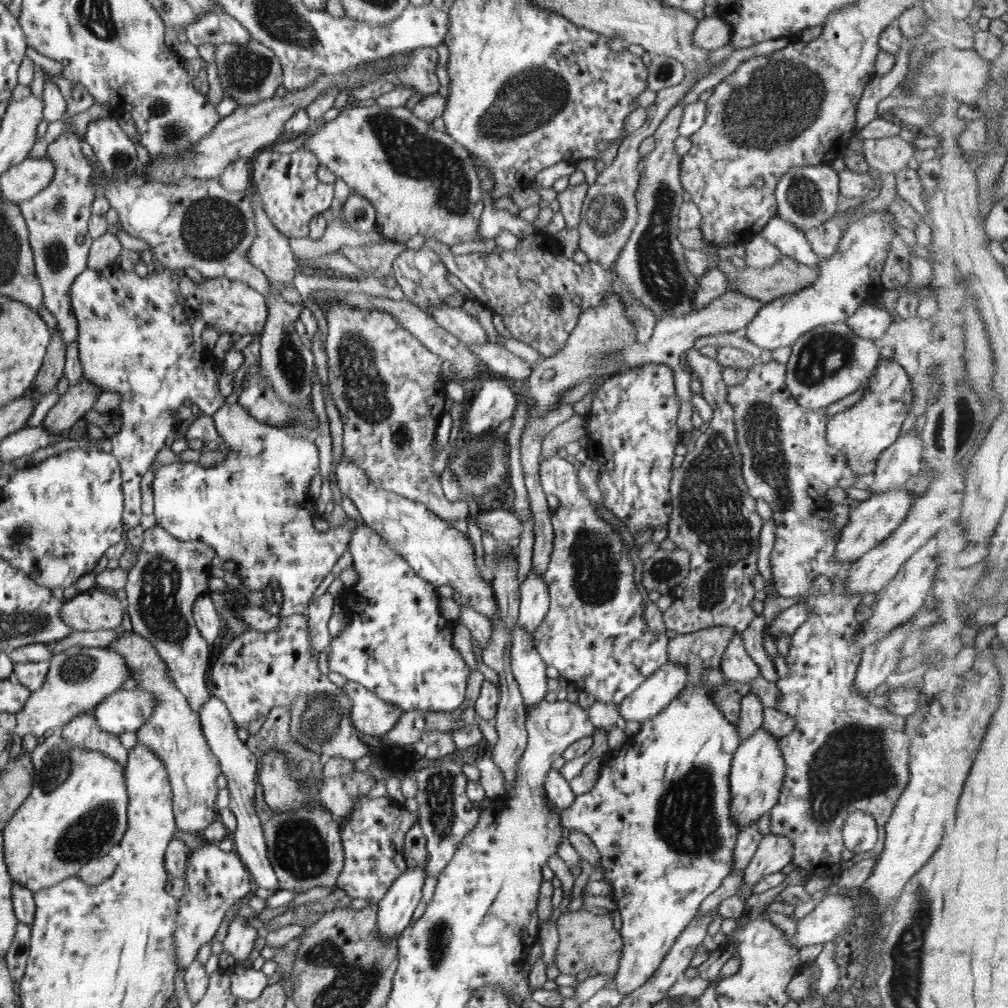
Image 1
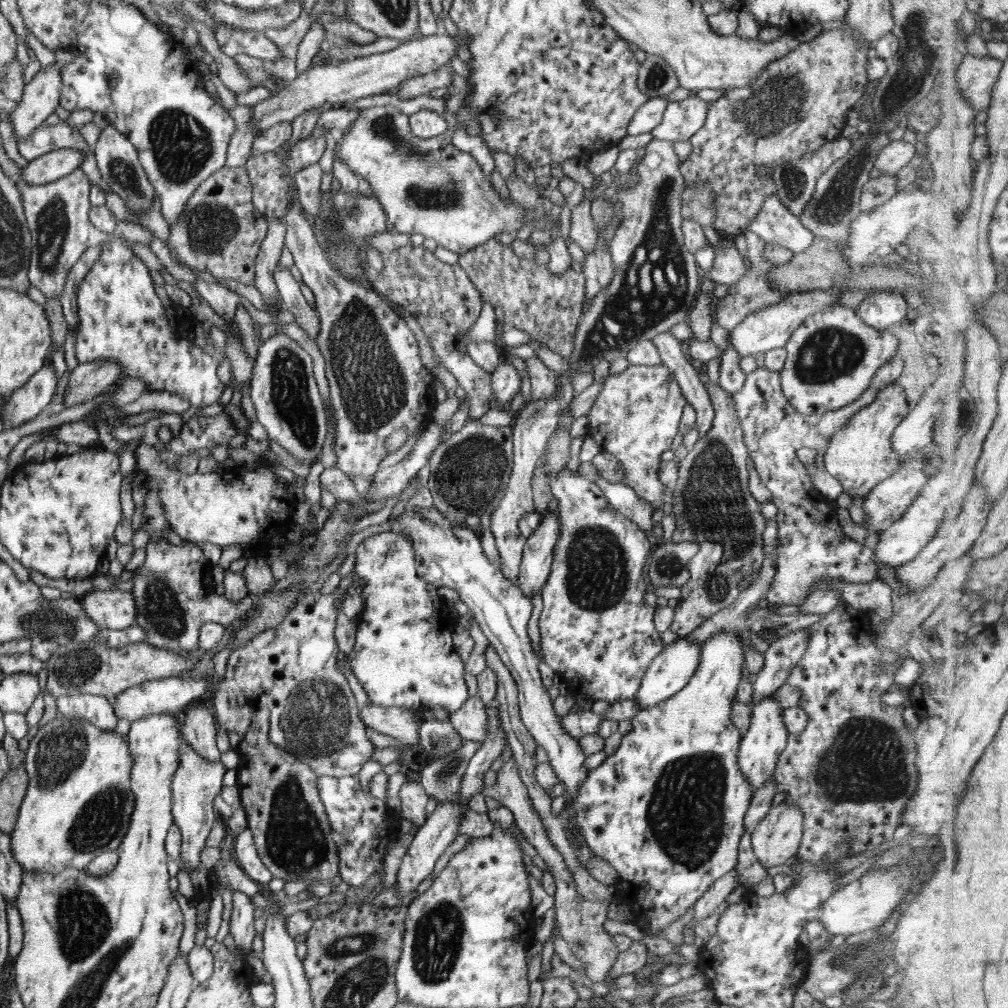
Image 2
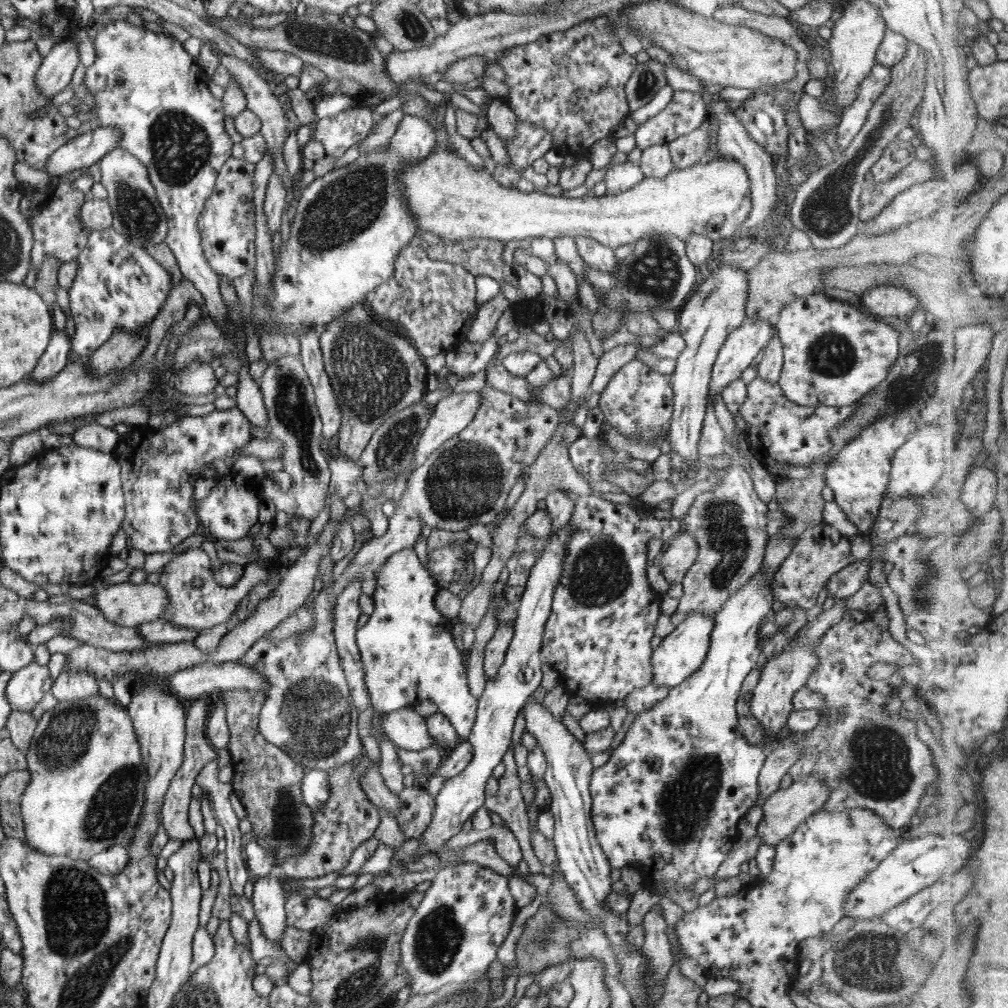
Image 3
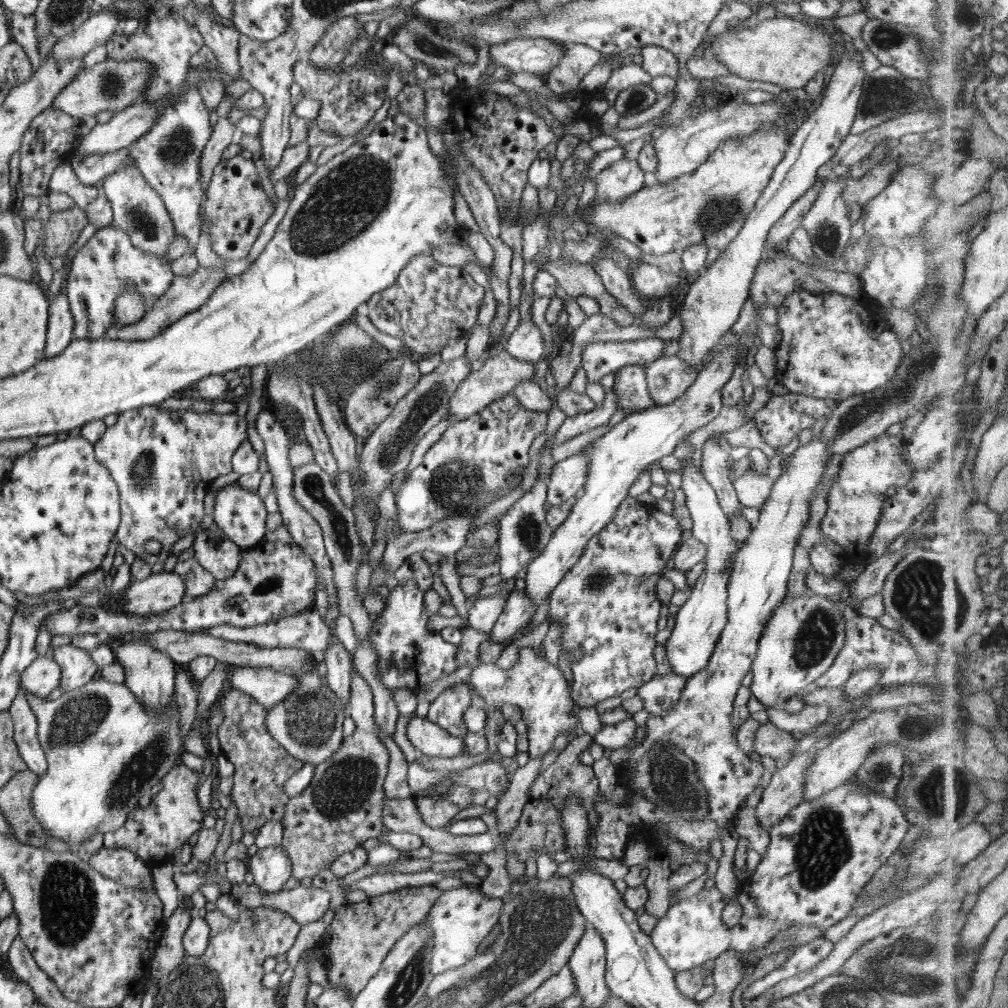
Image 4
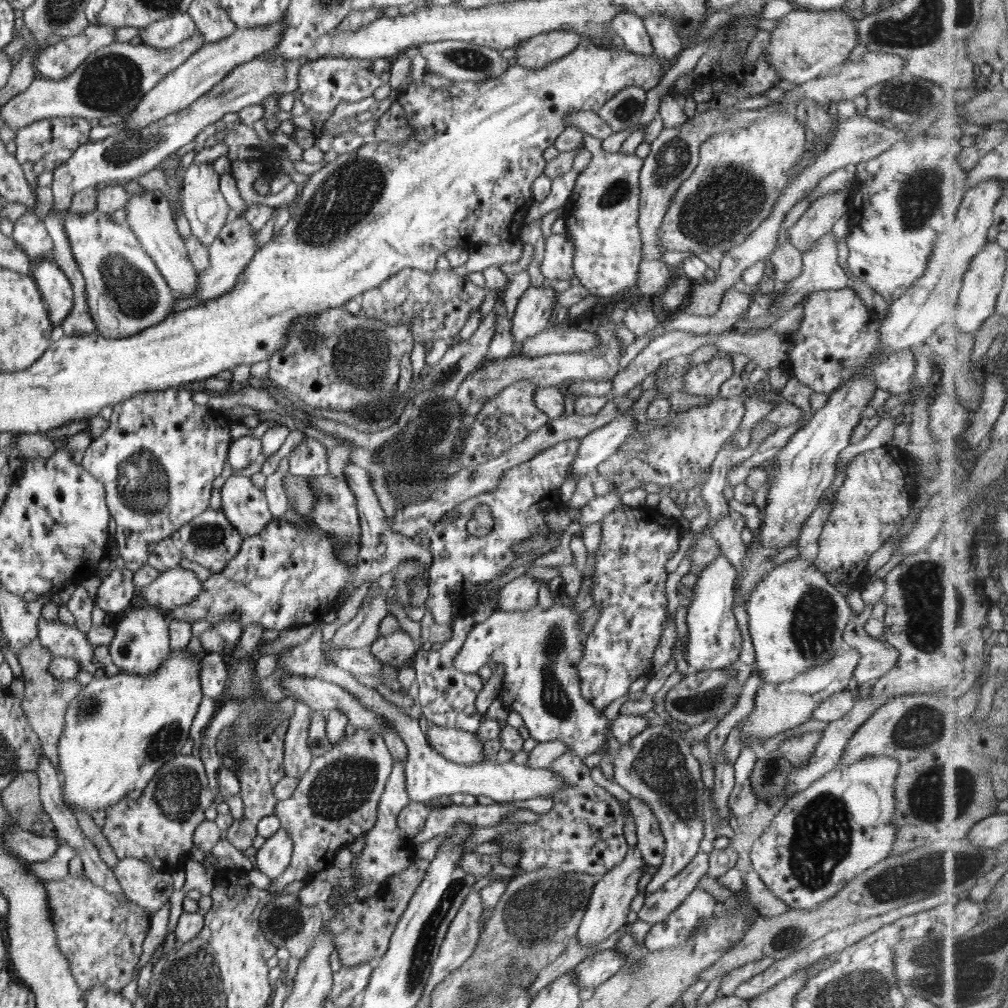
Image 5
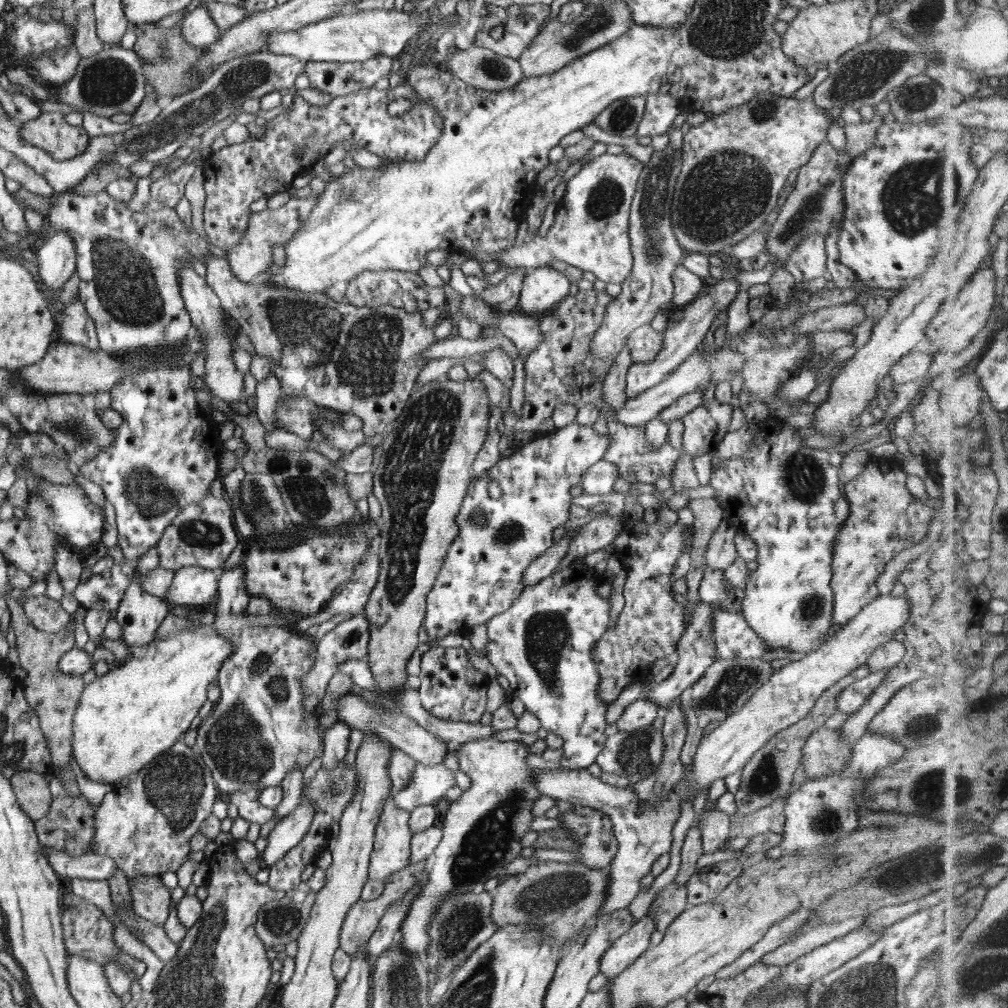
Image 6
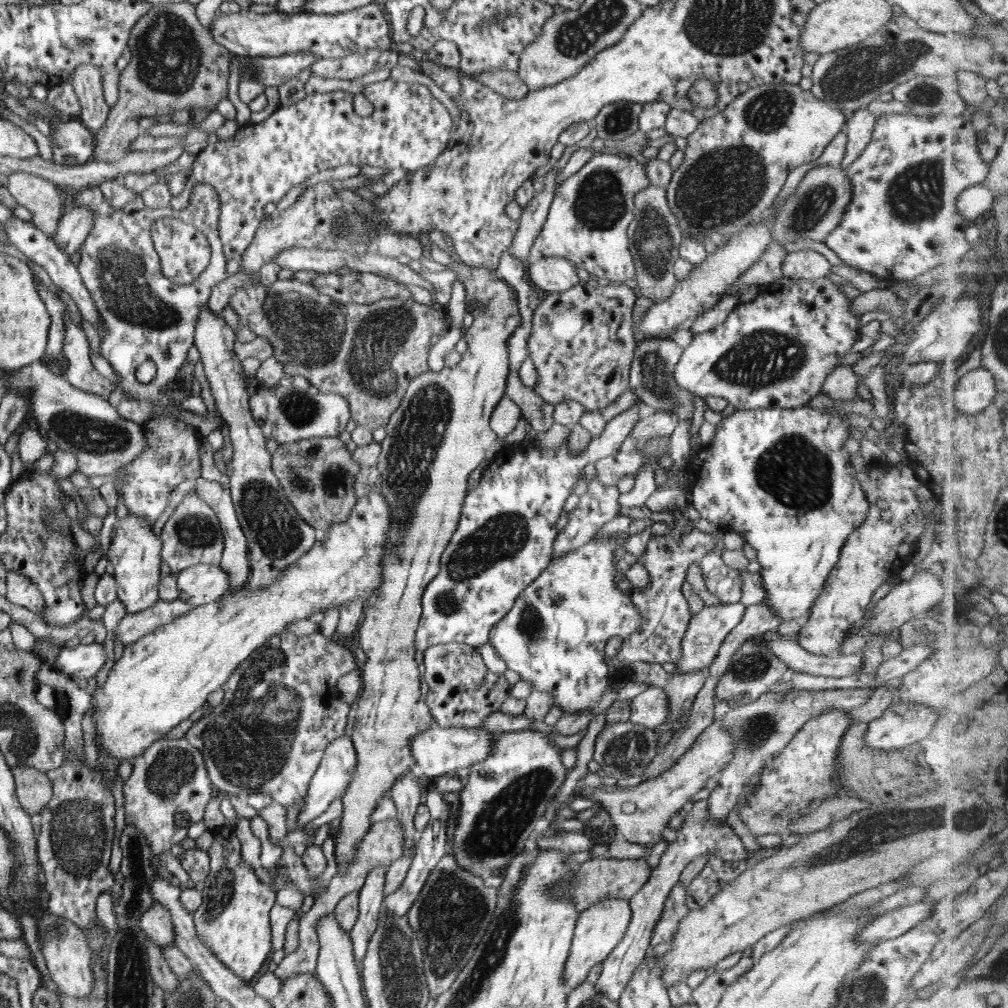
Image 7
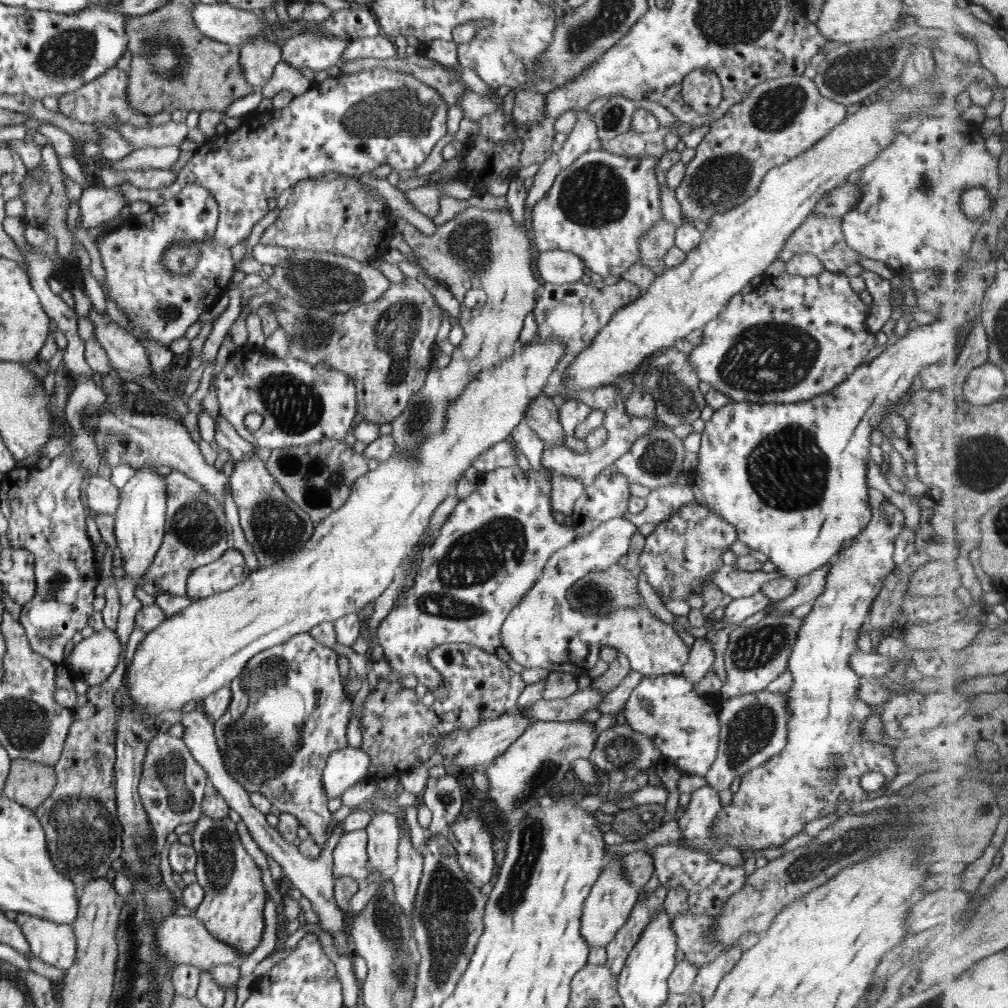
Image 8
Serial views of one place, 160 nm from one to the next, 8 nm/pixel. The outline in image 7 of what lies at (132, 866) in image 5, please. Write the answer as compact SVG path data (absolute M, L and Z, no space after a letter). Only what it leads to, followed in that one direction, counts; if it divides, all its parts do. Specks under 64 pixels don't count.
M158 901L146 913L140 917L140 926L150 941L158 945L160 949L174 946L174 922L166 906L160 905Z

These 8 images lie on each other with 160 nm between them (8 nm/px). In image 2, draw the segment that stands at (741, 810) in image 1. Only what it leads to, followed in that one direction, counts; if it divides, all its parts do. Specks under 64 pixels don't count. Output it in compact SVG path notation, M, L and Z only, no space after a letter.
M774 695L762 698L752 709L748 732L741 738L738 751L739 767L745 779L751 784L753 794L768 780L774 780L773 774L779 761L780 753L787 745L789 732L782 722L783 706Z

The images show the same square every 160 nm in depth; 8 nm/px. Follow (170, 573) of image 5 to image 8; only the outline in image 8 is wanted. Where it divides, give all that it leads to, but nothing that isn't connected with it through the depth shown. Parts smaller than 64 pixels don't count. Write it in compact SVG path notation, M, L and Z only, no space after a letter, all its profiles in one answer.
M230 547L220 558L194 570L186 581L187 596L193 602L229 591L243 584L251 574L242 552Z

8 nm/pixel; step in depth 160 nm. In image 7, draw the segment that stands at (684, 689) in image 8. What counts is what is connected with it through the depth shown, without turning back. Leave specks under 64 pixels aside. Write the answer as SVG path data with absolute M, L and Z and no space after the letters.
M650 685L631 702L629 722L654 730L668 721L670 708L666 691L656 685Z

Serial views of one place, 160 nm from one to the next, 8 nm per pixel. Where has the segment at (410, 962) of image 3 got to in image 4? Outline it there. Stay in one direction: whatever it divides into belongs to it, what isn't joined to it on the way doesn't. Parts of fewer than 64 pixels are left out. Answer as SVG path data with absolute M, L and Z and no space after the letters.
M481 883L477 886L464 886L458 889L444 891L438 900L435 900L434 907L429 910L428 915L424 918L426 928L430 930L430 972L432 976L443 975L446 971L455 971L462 966L466 966L468 960L472 960L477 954L478 946L488 937L494 925L499 921L502 914L504 902L501 898L485 896L480 890Z

